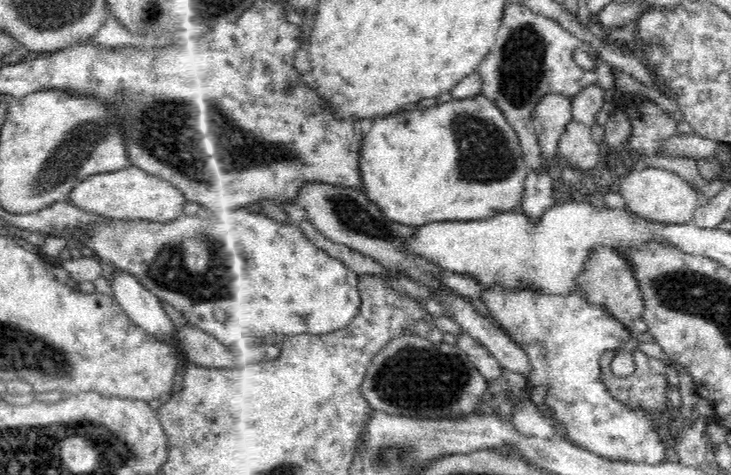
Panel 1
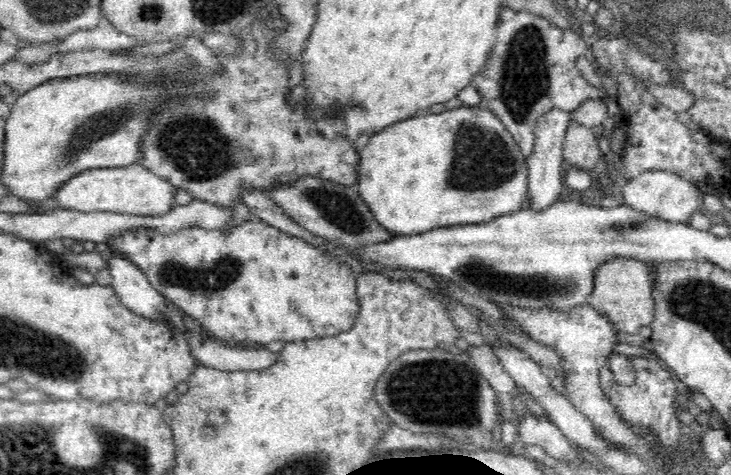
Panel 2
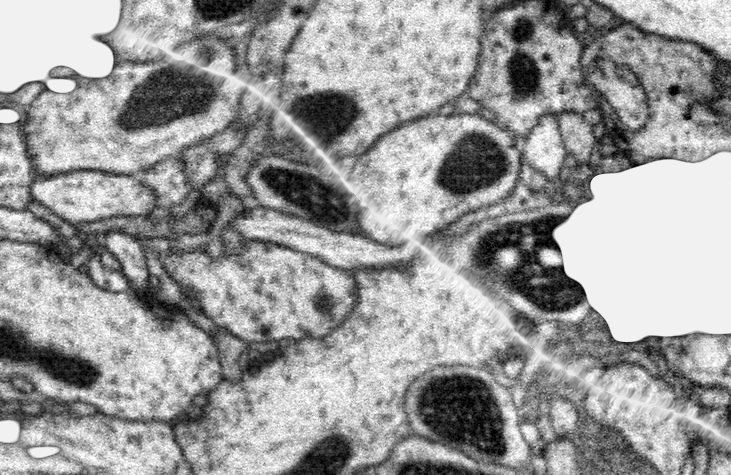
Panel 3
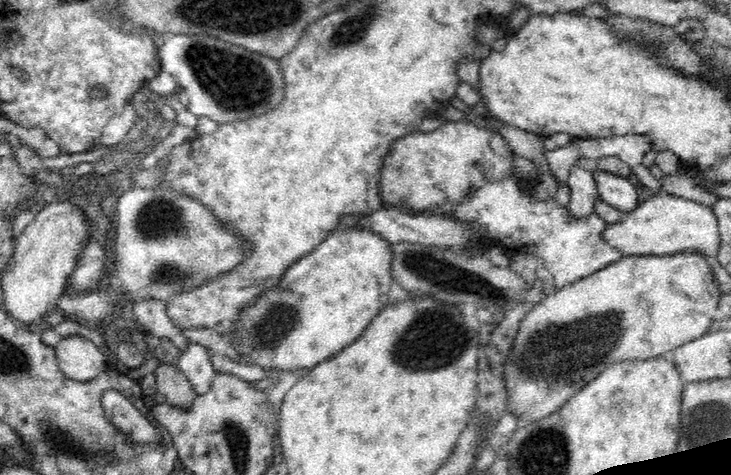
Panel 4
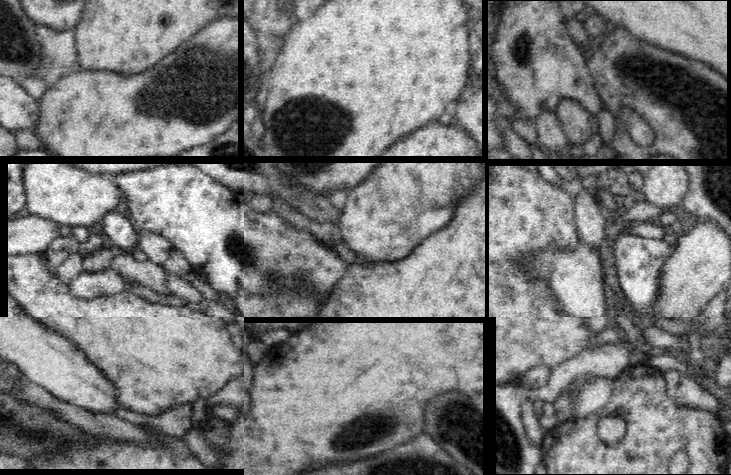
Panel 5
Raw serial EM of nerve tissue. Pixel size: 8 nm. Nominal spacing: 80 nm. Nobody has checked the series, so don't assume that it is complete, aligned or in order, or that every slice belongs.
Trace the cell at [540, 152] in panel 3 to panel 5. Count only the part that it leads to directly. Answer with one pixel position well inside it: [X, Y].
[551, 136]

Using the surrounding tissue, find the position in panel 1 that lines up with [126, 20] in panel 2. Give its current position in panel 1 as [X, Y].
[127, 25]

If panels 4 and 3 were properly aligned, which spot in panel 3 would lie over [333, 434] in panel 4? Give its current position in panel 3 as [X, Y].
[422, 44]

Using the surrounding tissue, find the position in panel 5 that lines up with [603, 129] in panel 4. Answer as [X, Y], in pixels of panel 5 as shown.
[125, 303]

